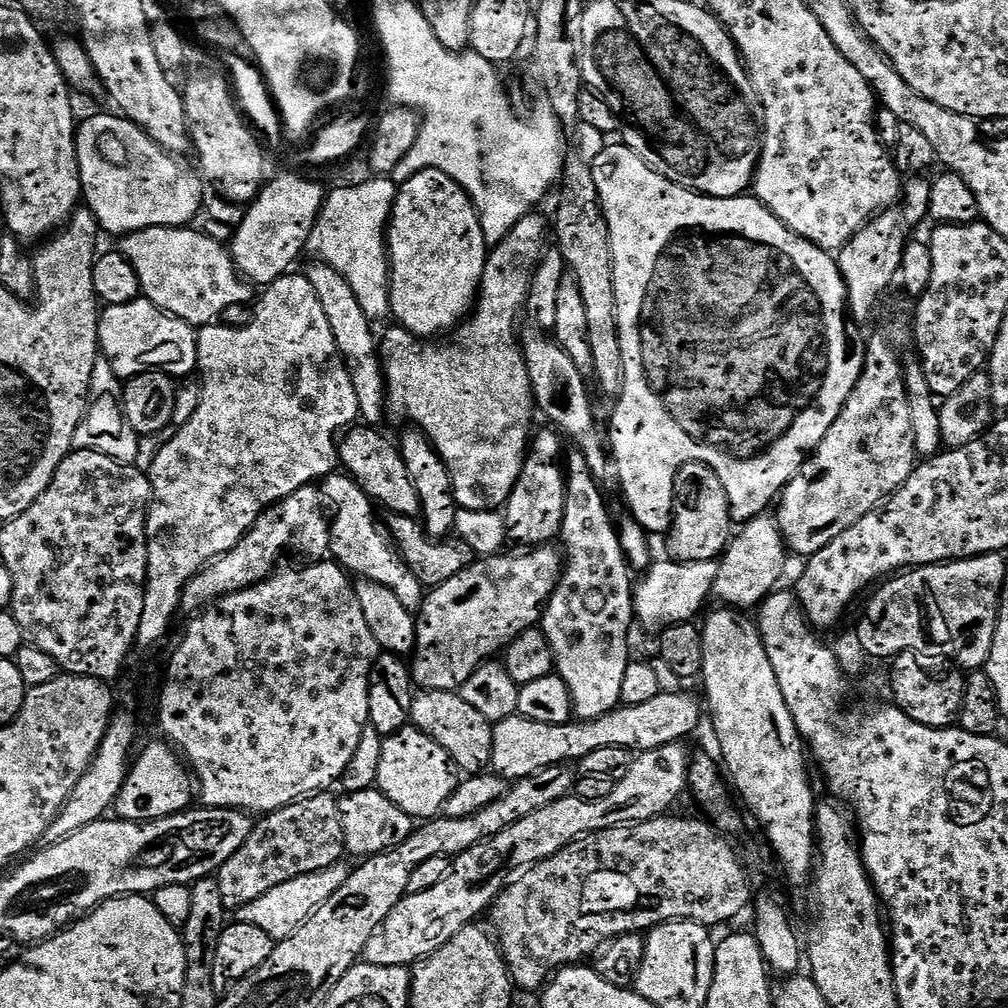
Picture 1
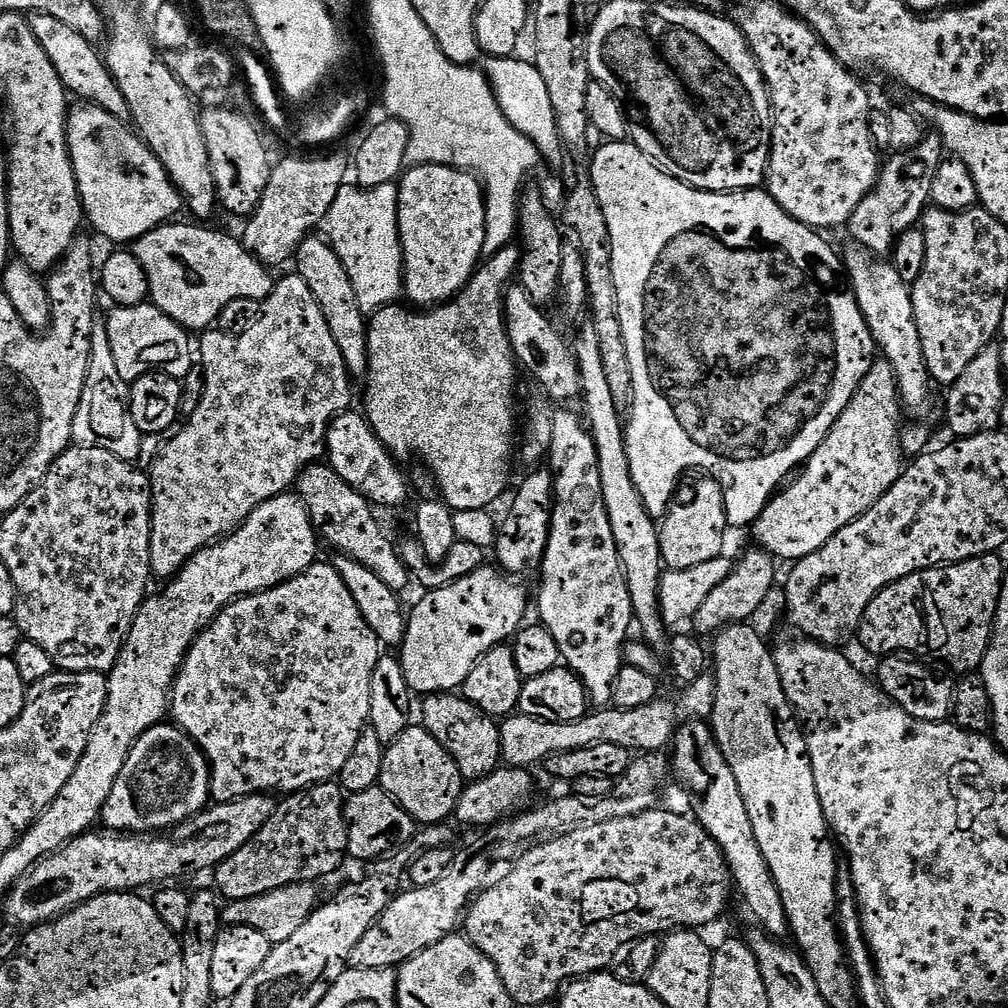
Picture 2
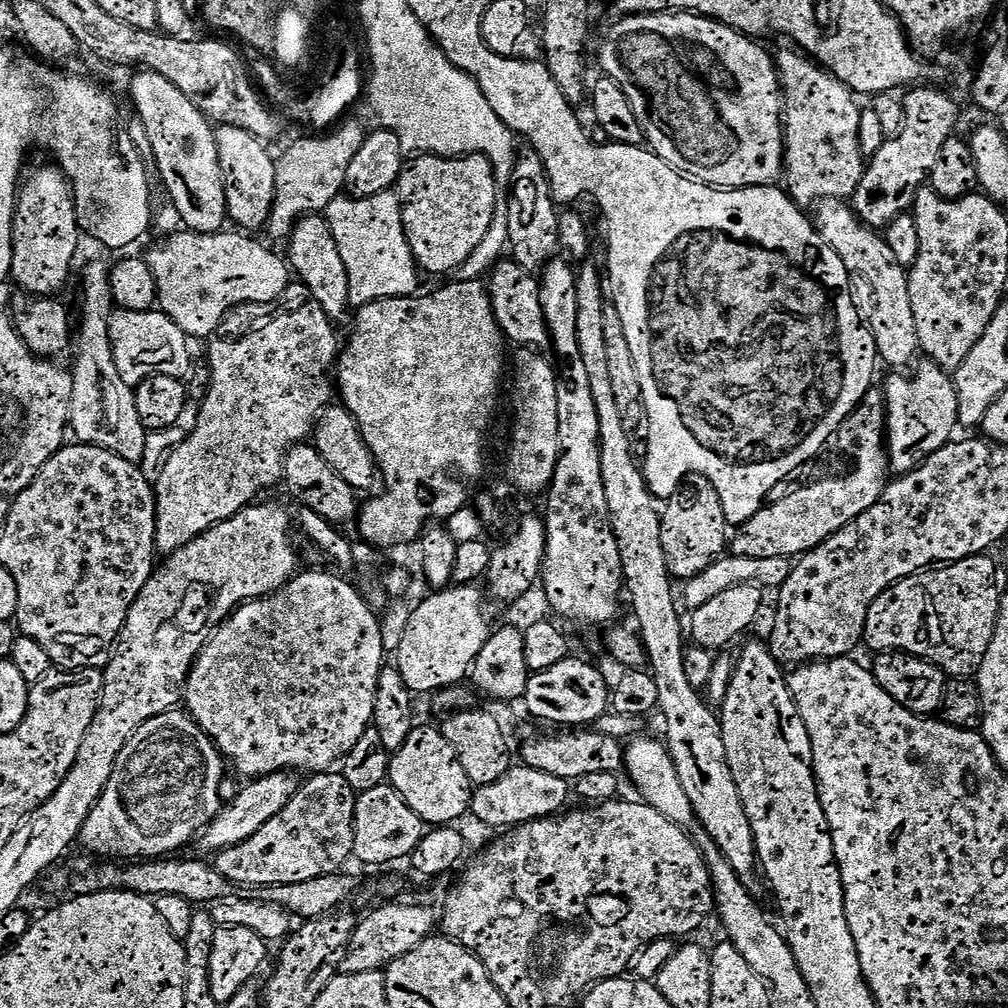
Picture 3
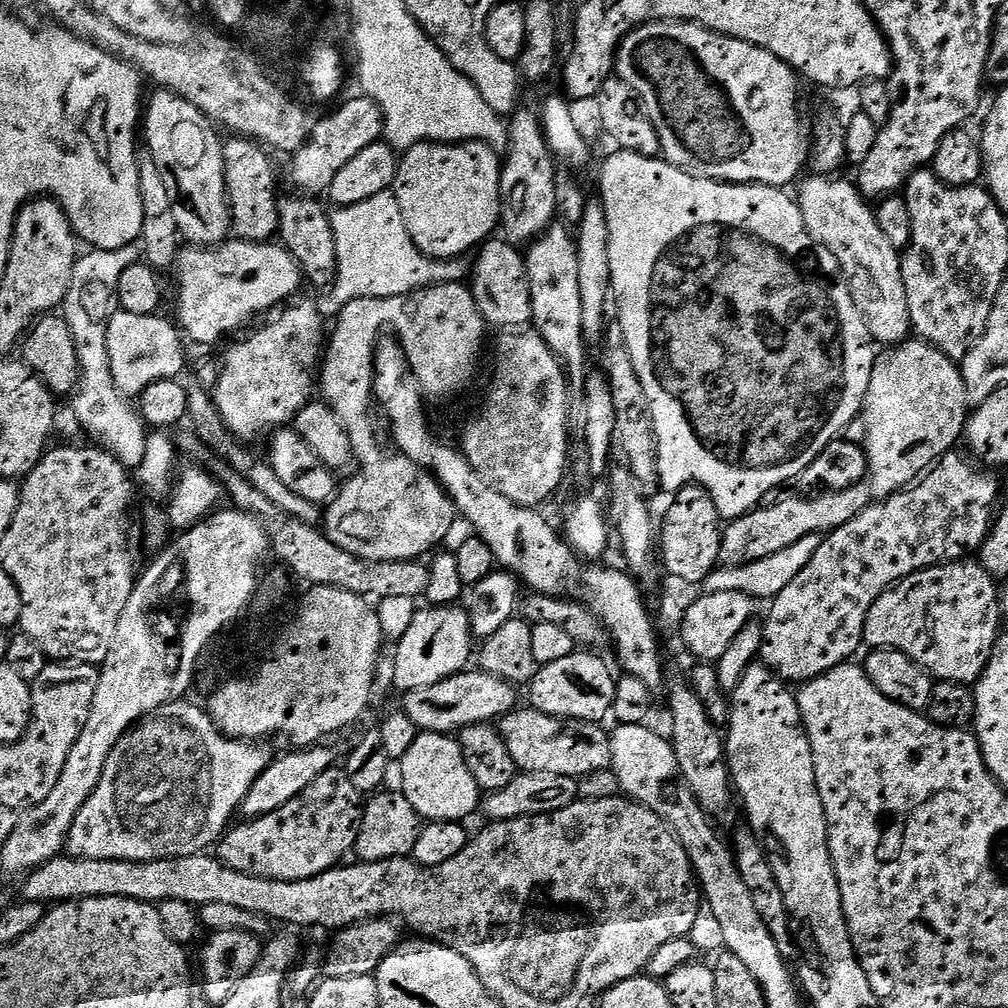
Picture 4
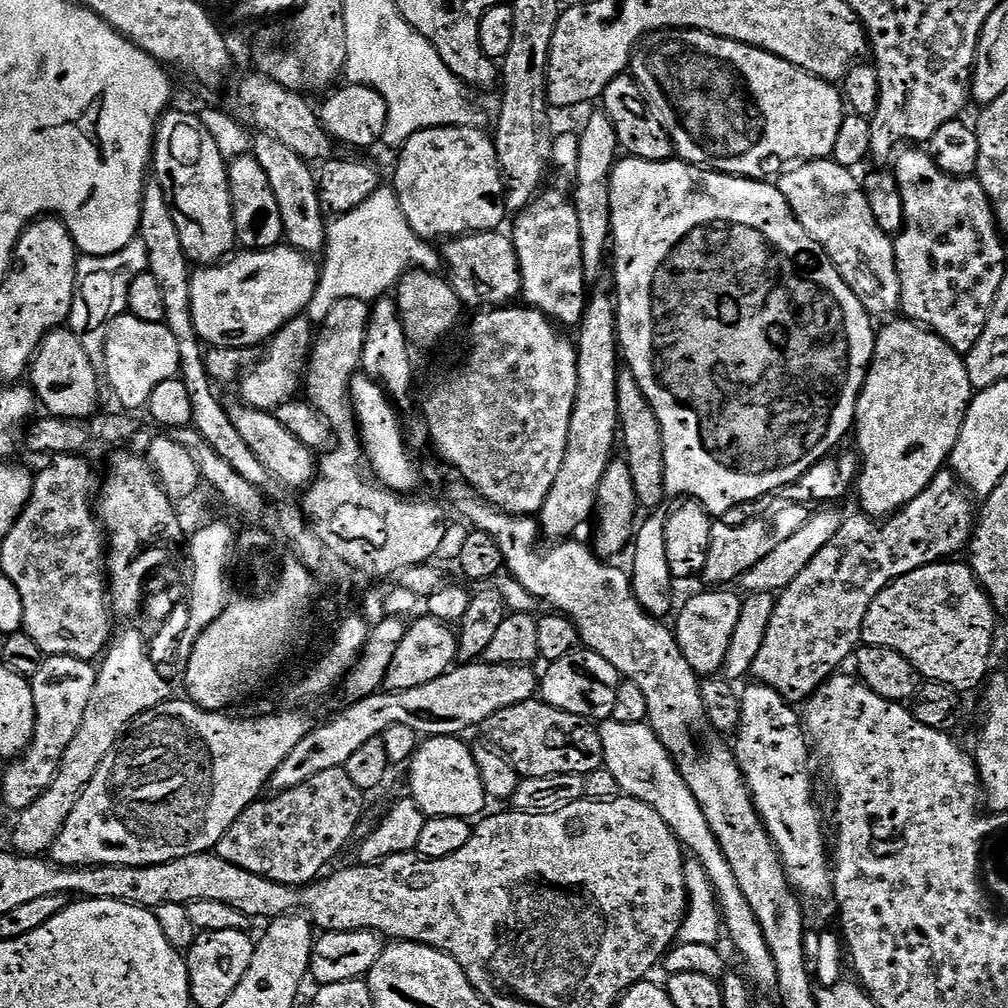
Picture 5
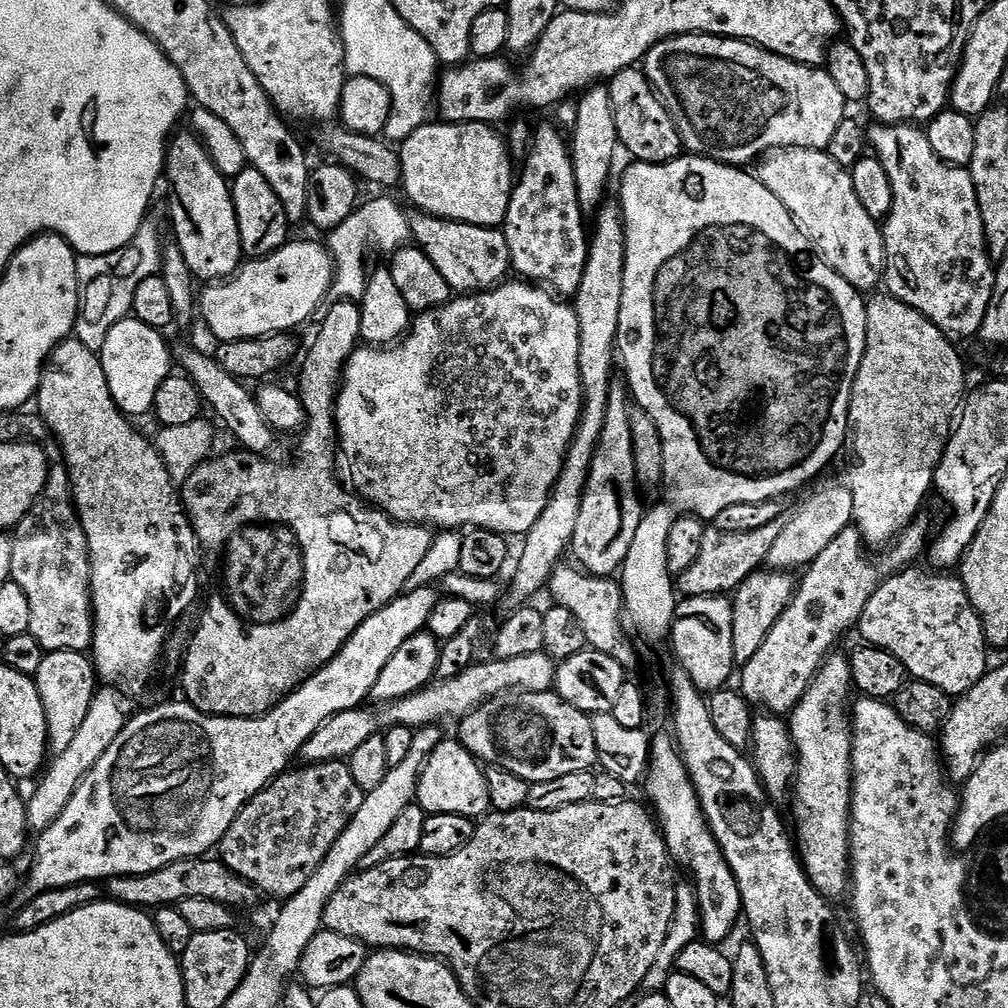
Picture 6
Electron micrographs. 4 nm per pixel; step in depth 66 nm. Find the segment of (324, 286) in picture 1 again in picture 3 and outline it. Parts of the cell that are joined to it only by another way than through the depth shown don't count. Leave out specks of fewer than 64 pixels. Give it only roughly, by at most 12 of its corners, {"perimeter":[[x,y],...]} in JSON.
{"perimeter":[[302,216],[286,263],[329,320],[349,315],[350,290],[325,217]]}

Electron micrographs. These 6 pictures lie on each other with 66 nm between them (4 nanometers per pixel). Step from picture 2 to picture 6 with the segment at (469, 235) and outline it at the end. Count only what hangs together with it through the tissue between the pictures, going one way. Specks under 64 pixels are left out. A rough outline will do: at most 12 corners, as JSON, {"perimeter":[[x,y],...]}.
{"perimeter":[[426,122],[399,145],[411,207],[503,225],[514,168],[490,124]]}

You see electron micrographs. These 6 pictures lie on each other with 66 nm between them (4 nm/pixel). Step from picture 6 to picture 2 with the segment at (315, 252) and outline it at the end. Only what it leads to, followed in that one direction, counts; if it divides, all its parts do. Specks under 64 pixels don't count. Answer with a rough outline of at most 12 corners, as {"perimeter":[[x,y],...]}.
{"perimeter":[[165,222],[135,241],[151,303],[208,330],[274,276],[239,239]]}

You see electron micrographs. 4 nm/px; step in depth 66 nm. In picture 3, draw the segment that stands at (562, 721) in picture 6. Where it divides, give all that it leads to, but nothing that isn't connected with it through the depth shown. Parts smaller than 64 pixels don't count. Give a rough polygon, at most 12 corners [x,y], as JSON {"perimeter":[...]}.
{"perimeter":[[580,726],[540,736],[523,767],[569,782],[619,773],[625,745]]}

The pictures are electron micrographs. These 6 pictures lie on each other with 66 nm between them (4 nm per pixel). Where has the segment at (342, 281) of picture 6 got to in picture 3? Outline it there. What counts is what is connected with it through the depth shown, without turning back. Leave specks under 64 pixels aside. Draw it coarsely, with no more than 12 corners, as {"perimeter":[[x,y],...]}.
{"perimeter":[[395,193],[324,217],[351,307],[419,291]]}

